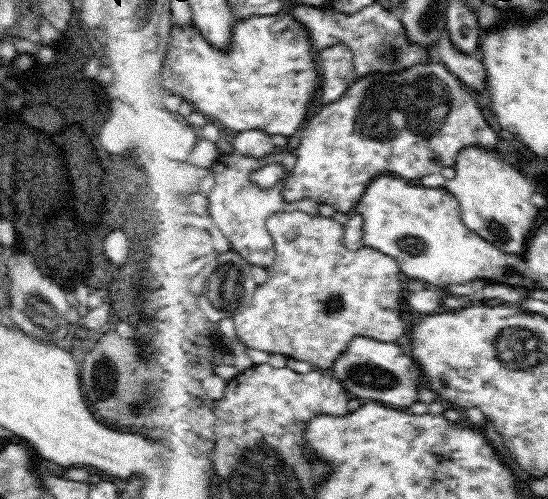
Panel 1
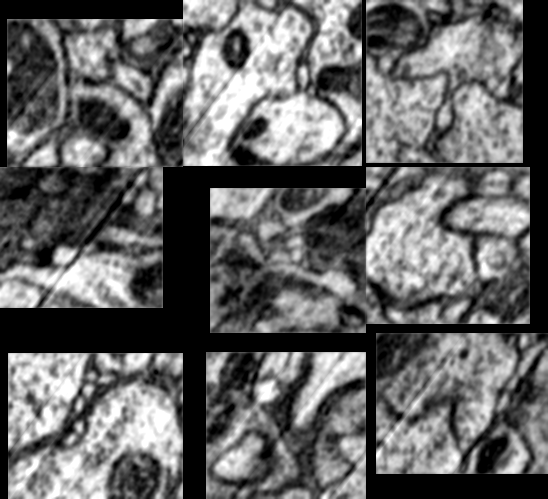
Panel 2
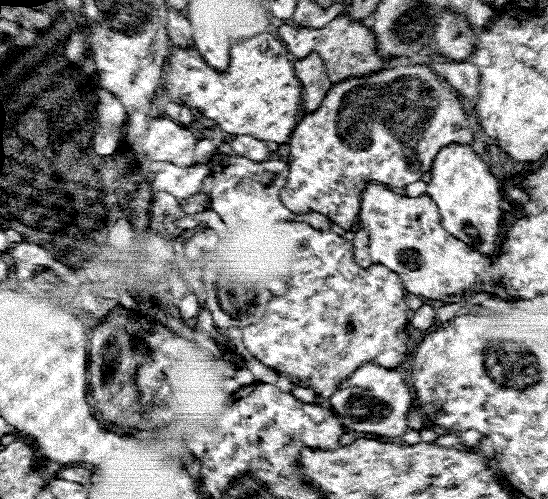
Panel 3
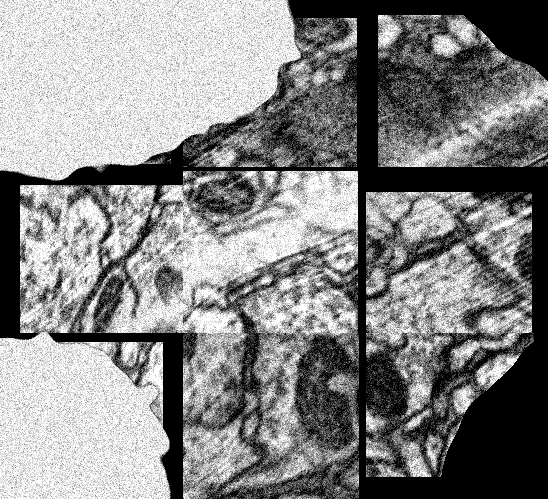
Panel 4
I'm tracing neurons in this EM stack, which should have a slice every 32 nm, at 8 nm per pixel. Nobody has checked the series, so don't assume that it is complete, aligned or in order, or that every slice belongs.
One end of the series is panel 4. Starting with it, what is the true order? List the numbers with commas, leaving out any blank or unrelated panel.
4, 1, 3, 2

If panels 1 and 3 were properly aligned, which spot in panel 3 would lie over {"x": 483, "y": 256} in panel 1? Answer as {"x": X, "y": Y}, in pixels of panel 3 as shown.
{"x": 463, "y": 261}

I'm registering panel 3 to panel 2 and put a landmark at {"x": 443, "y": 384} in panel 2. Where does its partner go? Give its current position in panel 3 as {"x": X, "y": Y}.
{"x": 289, "y": 462}

